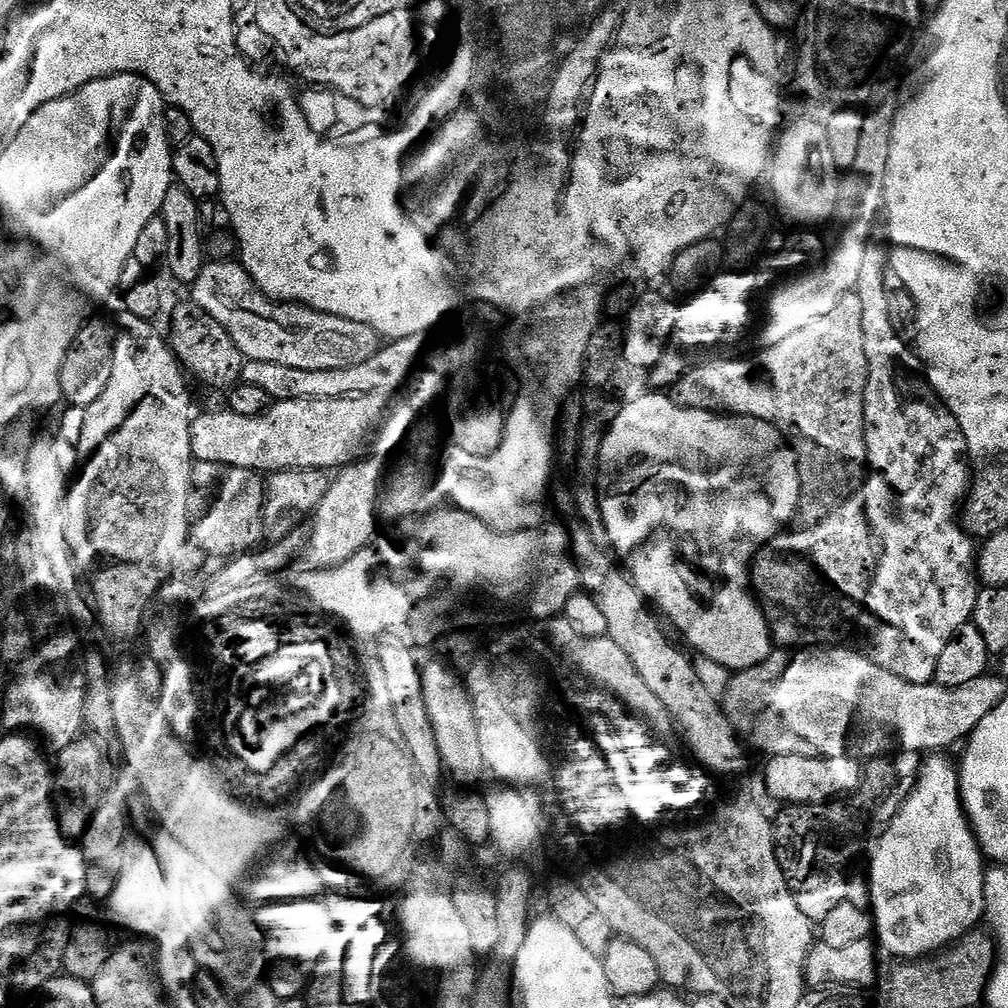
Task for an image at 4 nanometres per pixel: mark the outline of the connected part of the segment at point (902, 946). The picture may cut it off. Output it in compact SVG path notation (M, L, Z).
M932 754L927 757L920 772L920 779L916 783L916 789L908 796L907 803L900 808L900 812L893 818L892 823L884 829L879 840L880 845L877 846L876 853L872 856L872 880L876 884L880 884L880 893L876 896L876 908L874 907L874 936L883 951L885 948L890 955L901 956L898 958L904 962L919 960L955 944L966 933L973 931L979 925L976 924L979 920L985 919L984 873L986 871L986 857L980 851L980 843L976 840L976 833L972 831L972 823L969 822L968 814L964 810L960 770L955 759L952 761L948 754Z

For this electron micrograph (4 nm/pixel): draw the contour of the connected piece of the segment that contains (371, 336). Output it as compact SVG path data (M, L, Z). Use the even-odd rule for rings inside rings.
M224 260L205 263L202 274L198 274L196 281L191 284L190 292L194 303L202 306L206 314L222 322L226 334L234 338L245 361L275 362L278 366L294 366L294 370L343 370L346 366L358 366L374 358L382 346L382 337L362 322L350 322L346 318L316 312L307 304L289 304L270 299L239 262Z

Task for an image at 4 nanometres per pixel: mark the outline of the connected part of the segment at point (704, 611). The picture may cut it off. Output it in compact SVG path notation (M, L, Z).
M652 394L656 396L640 396L629 399L623 410L618 414L618 418L614 418L614 422L608 428L606 434L606 442L602 442L602 454L600 455L600 483L598 485L600 489L600 508L603 510L605 520L605 531L610 534L613 544L616 546L615 551L619 553L621 557L628 556L628 564L626 560L626 568L630 573L636 585L640 588L640 591L644 593L645 597L649 601L654 602L656 600L655 607L659 609L661 613L665 612L666 615L672 619L672 624L693 644L694 647L700 651L699 655L706 660L713 660L718 662L722 666L726 666L730 670L743 670L746 668L753 668L760 664L767 656L771 656L774 651L774 641L772 638L772 632L768 629L768 619L764 616L763 610L760 608L757 597L754 595L754 589L752 586L752 578L750 575L750 569L752 566L752 560L756 556L756 553L760 547L764 544L770 543L780 532L783 532L785 528L789 527L790 521L796 514L796 507L800 505L800 475L798 474L798 466L796 465L796 456L792 453L791 447L786 443L783 436L776 431L772 425L767 424L765 420L753 420L747 416L732 416L729 418L724 414L717 414L714 412L703 412L697 408L683 408L678 406L671 395L668 394Z

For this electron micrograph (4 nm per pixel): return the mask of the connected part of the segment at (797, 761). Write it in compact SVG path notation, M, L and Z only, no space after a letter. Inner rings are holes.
M774 756L767 761L766 784L776 800L788 800L789 805L823 804L855 793L862 783L862 764L848 756L819 760L801 756Z

